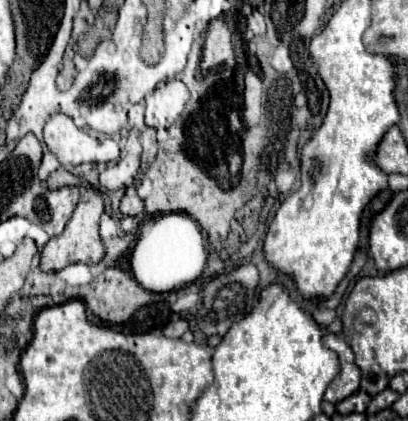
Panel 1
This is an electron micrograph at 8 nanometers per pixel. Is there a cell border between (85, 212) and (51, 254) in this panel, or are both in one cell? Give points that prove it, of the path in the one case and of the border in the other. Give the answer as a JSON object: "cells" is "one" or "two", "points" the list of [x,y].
{"cells":"one","points":[[57,253]]}

